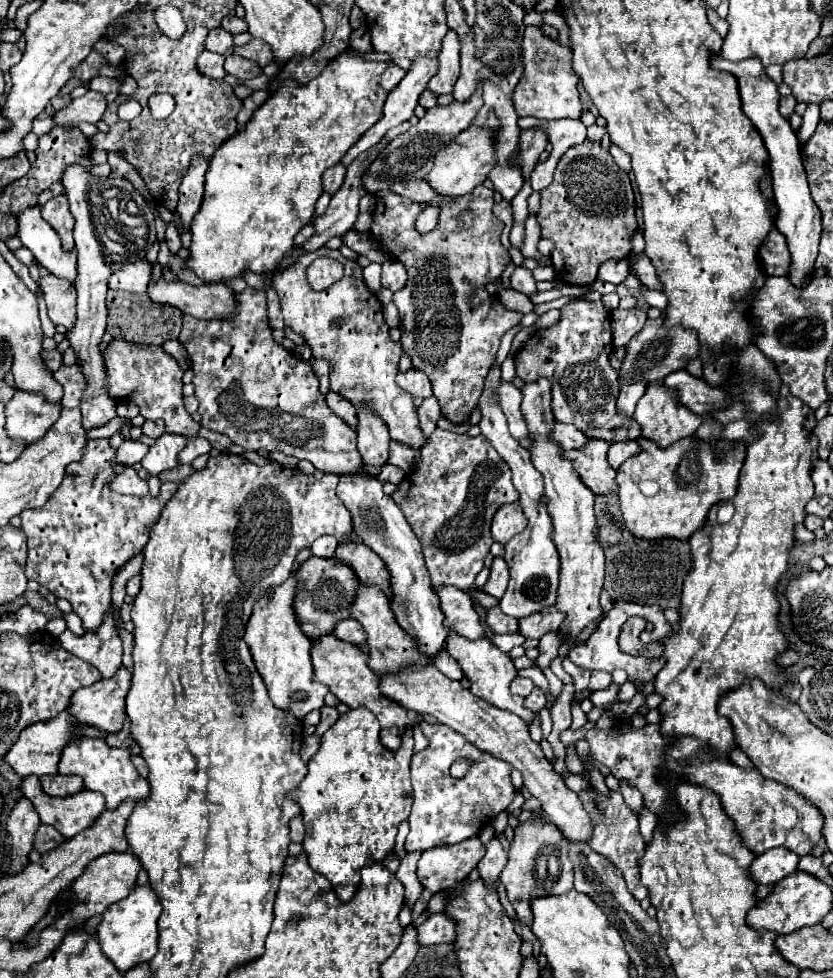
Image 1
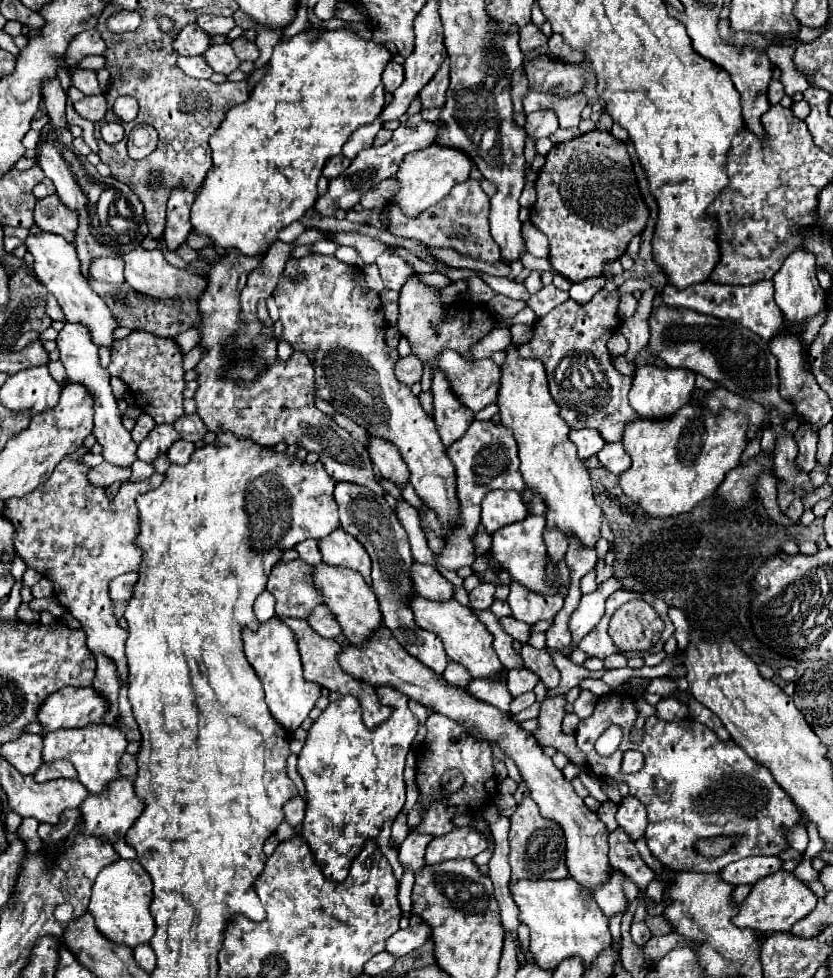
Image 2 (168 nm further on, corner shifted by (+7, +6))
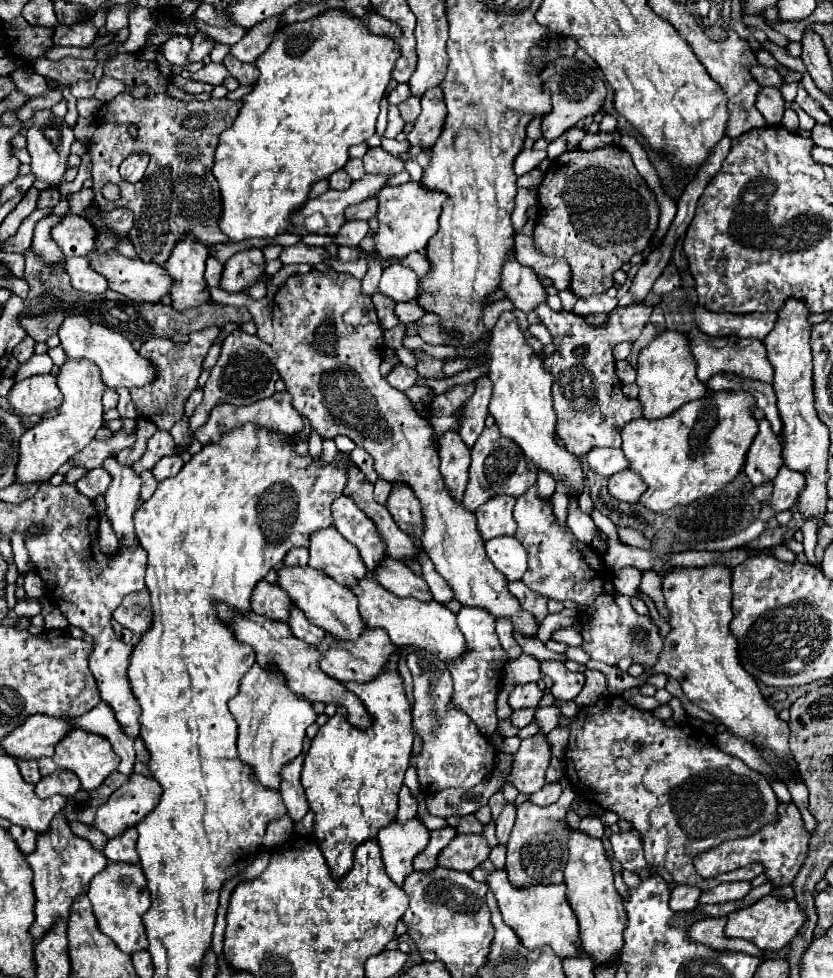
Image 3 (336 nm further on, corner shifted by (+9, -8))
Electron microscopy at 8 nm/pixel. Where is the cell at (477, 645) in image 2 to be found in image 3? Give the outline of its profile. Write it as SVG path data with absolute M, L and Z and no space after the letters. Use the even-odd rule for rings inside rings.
M362 578L358 584L350 586L350 590L360 600L358 610L360 610L362 622L368 628L384 628L396 646L400 648L410 646L410 644L420 646L428 650L430 654L438 656L442 662L456 660L458 656L466 652L466 640L456 626L456 616L450 610L446 610L442 604L438 604L436 600L422 602L416 598L398 598L396 594L388 592L372 578Z

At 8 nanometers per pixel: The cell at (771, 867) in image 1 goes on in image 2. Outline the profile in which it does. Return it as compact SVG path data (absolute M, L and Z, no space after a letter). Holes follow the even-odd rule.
M752 856L752 858L744 858L744 860L736 860L732 864L728 864L720 876L738 886L738 884L756 884L760 878L778 872L782 868L782 860L778 856Z

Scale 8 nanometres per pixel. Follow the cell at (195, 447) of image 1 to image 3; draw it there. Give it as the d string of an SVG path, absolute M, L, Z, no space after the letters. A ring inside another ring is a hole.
M176 454L176 456L170 456L170 458L164 458L164 460L160 460L154 468L152 468L152 474L154 474L154 478L158 480L158 482L162 482L162 480L166 480L166 478L170 478L170 476L176 476L178 474L178 470L182 468L182 458Z

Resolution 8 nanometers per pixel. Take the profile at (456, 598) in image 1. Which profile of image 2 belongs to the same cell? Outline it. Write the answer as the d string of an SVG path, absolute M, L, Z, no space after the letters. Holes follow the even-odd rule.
M414 562L412 582L414 582L416 592L428 600L446 602L454 598L454 584L448 582L434 566Z

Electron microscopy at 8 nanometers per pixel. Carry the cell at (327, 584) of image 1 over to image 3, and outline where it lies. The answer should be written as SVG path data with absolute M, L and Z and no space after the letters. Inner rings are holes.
M260 580L256 584L250 598L250 608L256 614L282 622L286 622L286 616L290 614L290 604L290 598L284 592L280 592L278 584L268 584L266 580Z

